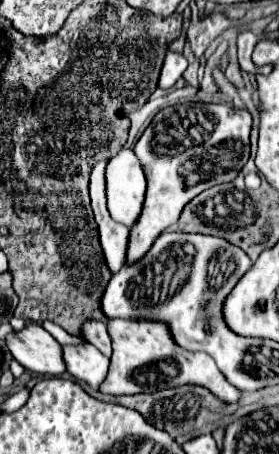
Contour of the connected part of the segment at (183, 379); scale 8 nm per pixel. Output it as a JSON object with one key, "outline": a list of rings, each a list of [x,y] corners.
{"outline":[[[112,318],[108,320],[108,334],[112,338],[114,352],[110,358],[108,376],[100,384],[100,392],[104,394],[138,394],[156,392],[180,384],[198,384],[208,386],[208,390],[212,390],[212,394],[216,394],[218,398],[224,398],[224,402],[236,402],[240,398],[240,390],[226,382],[212,356],[178,346],[170,334],[168,324],[160,320]]]}

